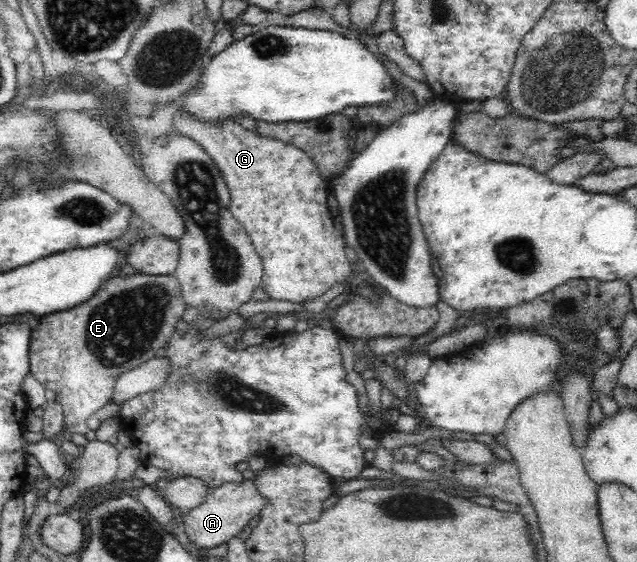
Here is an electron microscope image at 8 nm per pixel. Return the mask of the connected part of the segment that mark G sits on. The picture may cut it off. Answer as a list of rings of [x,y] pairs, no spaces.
[[[174,110],[172,132],[191,138],[206,153],[212,154],[212,158],[216,158],[216,169],[223,175],[230,193],[229,209],[245,229],[246,235],[251,238],[263,261],[261,289],[271,300],[306,304],[308,300],[324,296],[336,283],[345,285],[348,282],[352,268],[344,253],[339,203],[329,189],[327,179],[320,174],[316,163],[303,150],[293,144],[262,136],[240,124],[232,126],[232,122],[228,122],[228,126],[220,126],[220,130],[212,130],[212,125],[207,124],[207,120],[192,117],[192,114],[183,110]]]

